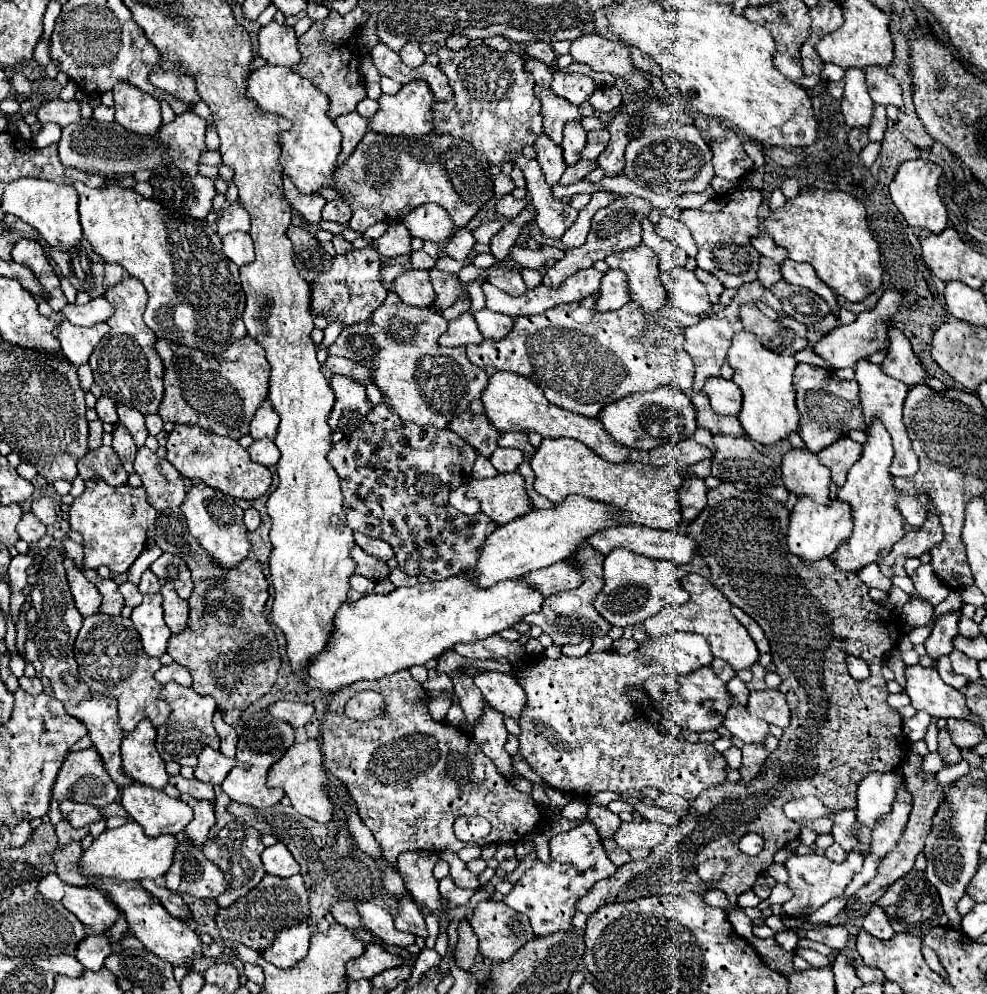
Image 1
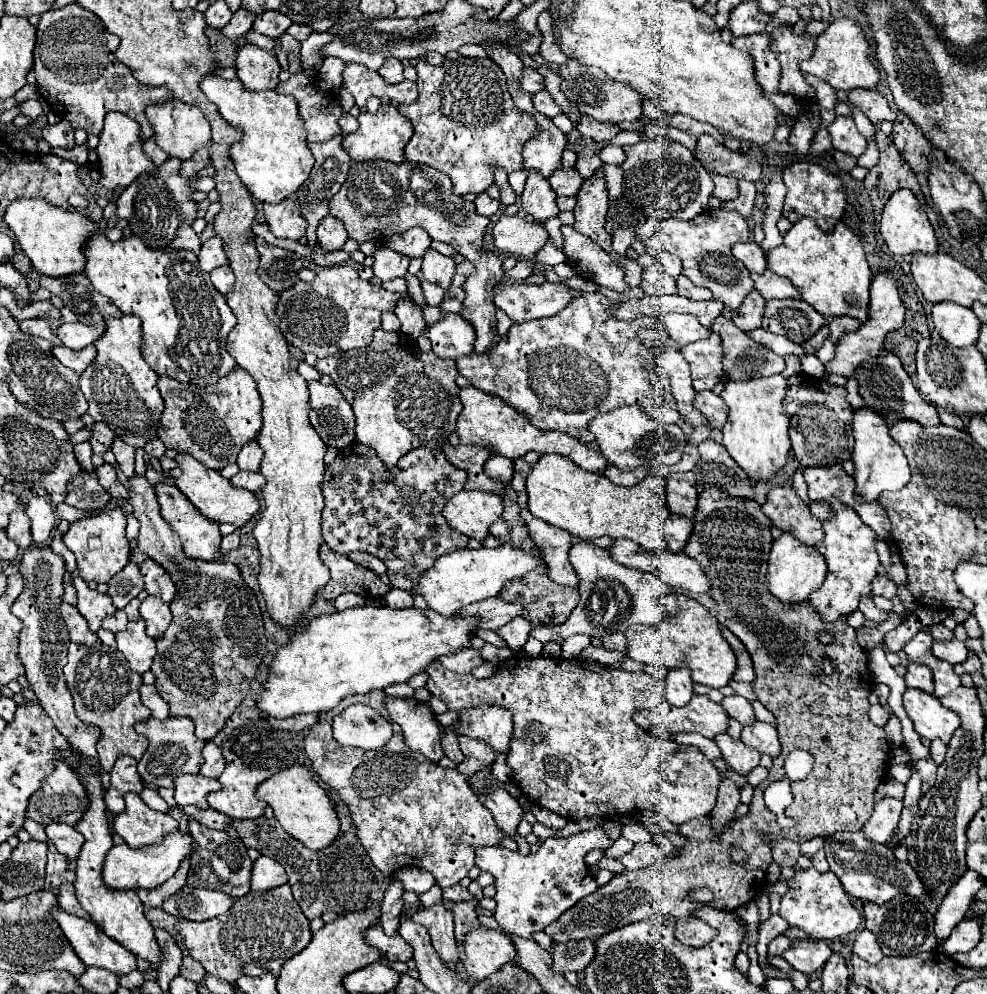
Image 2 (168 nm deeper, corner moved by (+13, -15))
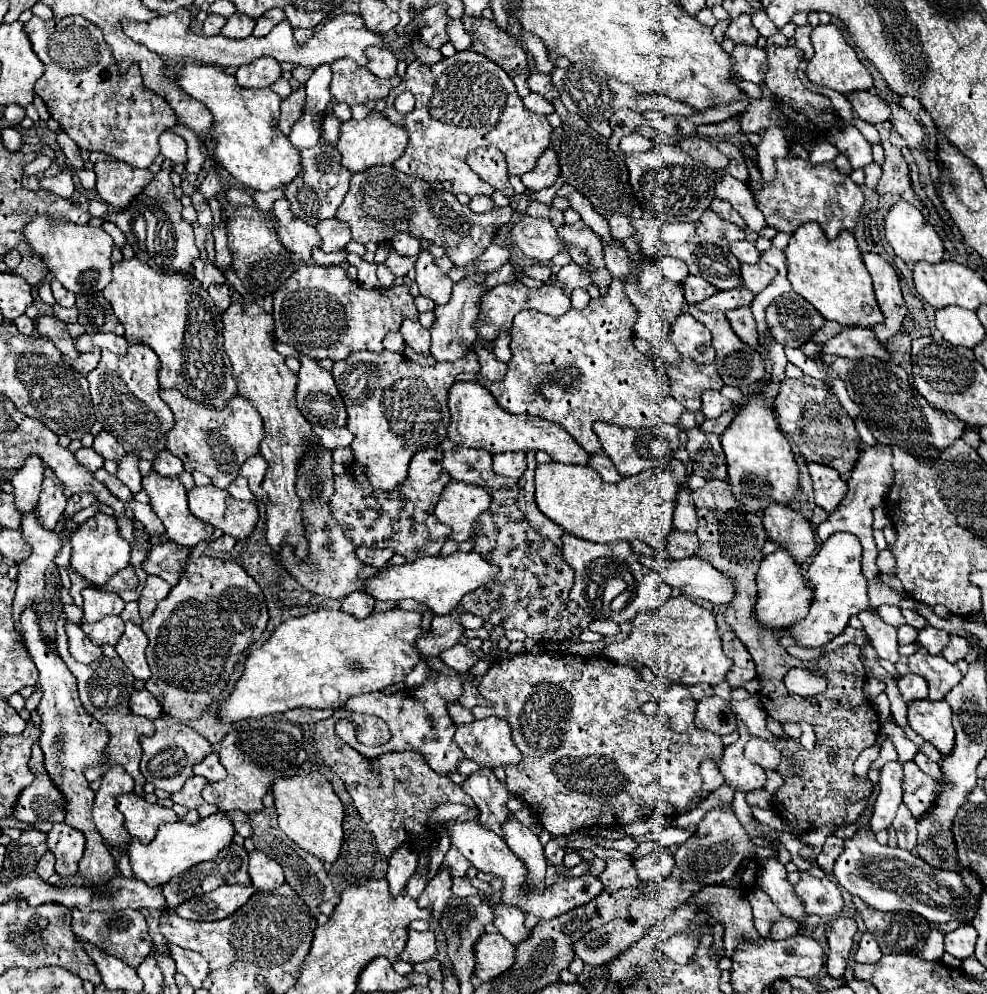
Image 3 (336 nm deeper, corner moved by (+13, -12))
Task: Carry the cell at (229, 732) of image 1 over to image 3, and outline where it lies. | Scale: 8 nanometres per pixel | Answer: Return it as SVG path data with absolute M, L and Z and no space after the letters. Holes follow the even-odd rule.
M212 754L212 756L206 756L200 764L194 766L194 774L204 776L208 782L216 782L216 780L222 780L226 776L226 770L220 764L218 754Z

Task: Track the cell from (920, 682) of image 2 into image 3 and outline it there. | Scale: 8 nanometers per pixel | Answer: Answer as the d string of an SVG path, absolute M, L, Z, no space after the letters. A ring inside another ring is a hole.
M906 674L898 680L898 690L902 694L902 700L906 704L914 702L914 700L926 700L928 698L928 686L924 684L924 680L920 680L920 676L912 676Z

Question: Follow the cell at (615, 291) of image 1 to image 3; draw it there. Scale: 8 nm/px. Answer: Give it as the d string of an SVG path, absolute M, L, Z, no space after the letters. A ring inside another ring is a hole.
M732 288L732 290L726 290L726 292L716 292L708 300L694 304L694 306L704 310L704 312L726 312L726 310L732 310L732 308L750 306L754 296L756 294L750 292L748 288Z

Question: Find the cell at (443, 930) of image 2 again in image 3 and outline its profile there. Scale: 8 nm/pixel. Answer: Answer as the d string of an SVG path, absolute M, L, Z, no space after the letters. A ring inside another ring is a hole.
M440 870L440 872L428 882L428 886L424 888L424 892L422 892L422 896L420 896L420 902L432 902L434 920L440 920L440 912L444 910L444 904L446 904L448 898L452 896L450 888L452 888L452 878L450 878L450 872L448 872L448 870Z

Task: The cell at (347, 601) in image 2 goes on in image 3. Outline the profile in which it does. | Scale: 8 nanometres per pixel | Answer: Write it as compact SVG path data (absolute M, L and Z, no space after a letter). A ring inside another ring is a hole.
M356 590L356 592L350 592L346 598L342 598L342 610L346 614L362 620L362 618L368 618L372 614L374 600L372 600L372 596L364 594L362 590Z

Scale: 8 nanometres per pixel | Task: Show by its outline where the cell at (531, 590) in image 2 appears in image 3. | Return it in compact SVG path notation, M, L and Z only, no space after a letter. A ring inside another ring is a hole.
M454 446L444 452L444 468L458 482L464 482L464 476L474 476L472 482L492 496L492 504L484 514L488 518L482 516L480 524L474 524L472 542L474 552L484 556L490 564L496 564L500 572L492 578L494 582L482 584L476 592L462 598L460 604L464 610L484 618L486 624L502 626L506 630L522 630L526 636L542 644L576 638L588 630L592 616L582 612L578 604L568 598L574 584L572 566L562 558L556 544L550 538L536 534L526 516L518 510L517 480L498 476L492 470L490 452L464 446Z

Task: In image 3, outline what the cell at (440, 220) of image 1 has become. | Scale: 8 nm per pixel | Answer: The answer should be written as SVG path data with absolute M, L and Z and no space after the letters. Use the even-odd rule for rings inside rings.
M404 232L396 234L392 240L390 240L390 246L402 254L402 256L416 256L420 252L420 240L416 240L414 236L408 236Z

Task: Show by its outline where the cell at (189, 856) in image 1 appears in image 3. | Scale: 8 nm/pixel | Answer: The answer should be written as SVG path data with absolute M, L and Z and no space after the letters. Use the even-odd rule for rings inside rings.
M220 886L214 892L192 898L176 912L188 920L222 920L242 908L254 894L254 886Z

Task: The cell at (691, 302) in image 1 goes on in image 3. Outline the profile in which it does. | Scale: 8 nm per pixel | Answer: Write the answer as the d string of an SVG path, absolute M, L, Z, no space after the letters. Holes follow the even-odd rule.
M682 314L670 332L672 344L684 358L692 358L696 364L712 364L714 362L714 348L712 336L704 324L694 320L688 314Z

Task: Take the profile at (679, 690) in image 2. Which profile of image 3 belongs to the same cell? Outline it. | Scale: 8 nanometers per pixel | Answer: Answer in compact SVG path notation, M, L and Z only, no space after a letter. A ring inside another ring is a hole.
M672 684L660 698L662 712L670 718L670 728L676 732L684 732L686 728L694 726L694 710L696 700L690 696L688 686Z

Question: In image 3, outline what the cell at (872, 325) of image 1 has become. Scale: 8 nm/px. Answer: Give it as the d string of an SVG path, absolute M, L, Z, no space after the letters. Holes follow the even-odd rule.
M864 252L862 256L874 280L874 292L876 292L878 306L882 314L886 316L886 320L872 330L880 342L886 342L890 336L894 336L900 330L900 324L906 316L906 304L900 292L900 282L898 282L894 268L882 256L872 254L872 252Z

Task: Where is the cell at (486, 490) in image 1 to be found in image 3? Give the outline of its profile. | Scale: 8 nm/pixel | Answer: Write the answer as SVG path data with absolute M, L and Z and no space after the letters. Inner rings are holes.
M452 480L434 508L434 514L440 522L452 528L448 540L464 542L472 536L472 522L490 506L488 492L474 484L464 484Z

